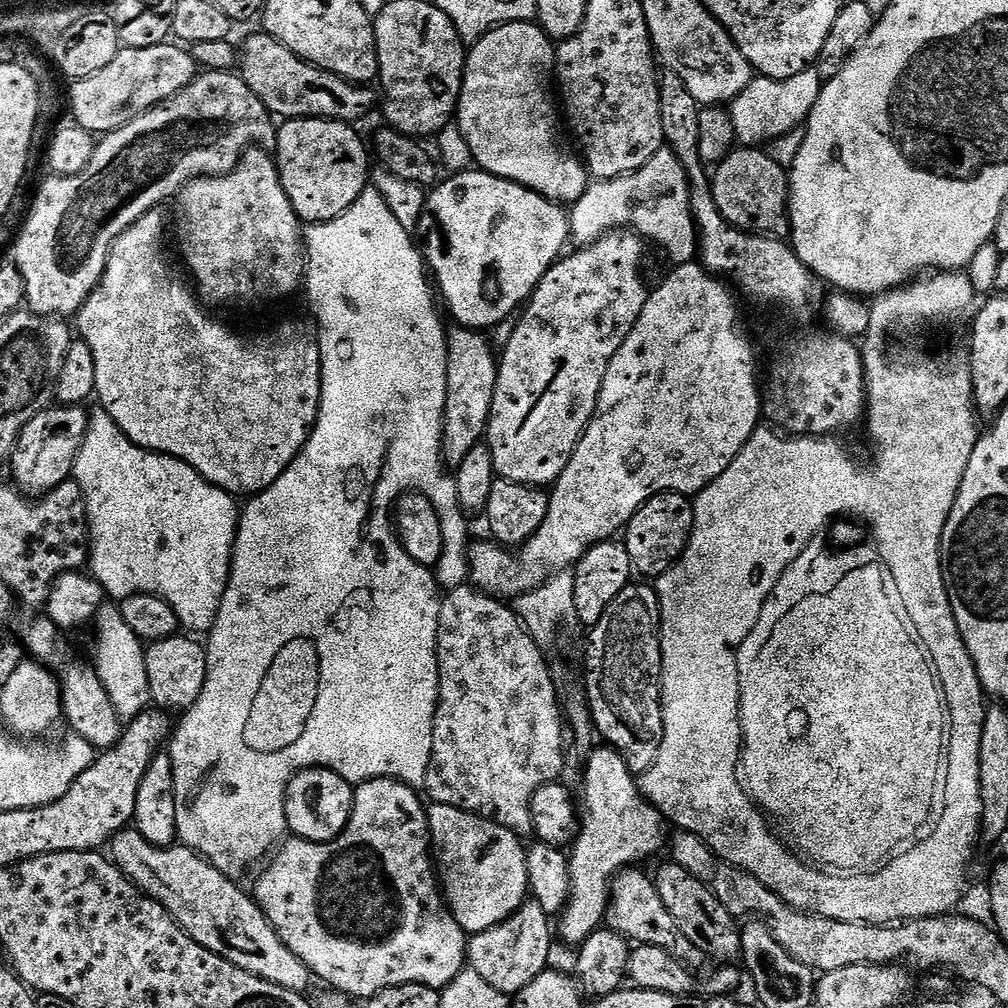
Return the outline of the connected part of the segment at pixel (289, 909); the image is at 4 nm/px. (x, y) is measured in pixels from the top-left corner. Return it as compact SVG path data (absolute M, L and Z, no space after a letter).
M387 778L367 780L362 784L355 785L350 822L338 839L325 844L315 844L309 840L295 838L285 839L275 849L271 859L267 861L267 864L269 863L268 869L256 880L254 899L266 914L268 921L274 926L278 938L282 938L282 942L290 951L298 954L300 961L309 968L317 981L325 980L329 989L344 992L353 998L361 998L360 996L371 998L377 996L382 990L393 988L399 984L425 984L431 988L443 990L466 968L469 937L462 930L462 926L458 926L458 922L452 917L452 912L448 909L442 895L442 889L438 883L438 873L434 867L434 856L430 851L428 808L422 796L422 801L420 801L420 796L416 792L419 791L411 784L403 784L401 780Z

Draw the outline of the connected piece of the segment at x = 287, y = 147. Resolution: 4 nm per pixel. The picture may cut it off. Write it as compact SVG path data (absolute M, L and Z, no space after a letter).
M310 118L309 120L284 120L279 125L278 131L274 136L274 159L276 161L276 169L280 171L280 185L286 190L286 194L290 198L290 202L296 211L296 217L299 218L305 225L311 226L314 224L324 224L328 220L338 218L346 210L350 210L358 202L358 198L364 193L365 188L370 184L370 172L368 176L368 156L370 160L370 152L364 149L364 144L360 141L360 136L355 132L351 123L343 120L319 120L318 118Z

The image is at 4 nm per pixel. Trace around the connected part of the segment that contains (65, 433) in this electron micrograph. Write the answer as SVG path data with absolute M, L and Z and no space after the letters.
M53 406L39 412L22 430L10 453L15 487L32 498L39 498L65 484L75 473L78 450L88 433L89 409L84 406Z

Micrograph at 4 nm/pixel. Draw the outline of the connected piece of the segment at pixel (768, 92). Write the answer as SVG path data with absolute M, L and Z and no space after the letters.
M816 70L794 74L794 78L785 80L771 80L768 76L757 75L730 105L737 141L744 146L768 146L764 144L776 140L769 146L768 153L780 165L790 168L804 141L805 131L795 128L799 124L800 127L807 125L808 116L820 97L821 87L820 74Z

